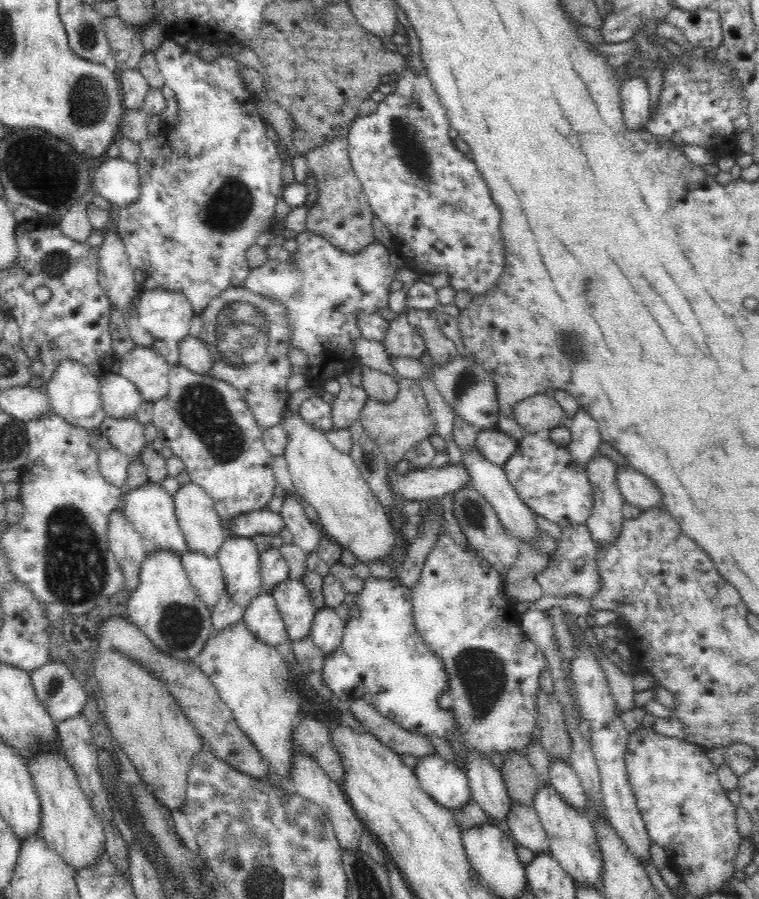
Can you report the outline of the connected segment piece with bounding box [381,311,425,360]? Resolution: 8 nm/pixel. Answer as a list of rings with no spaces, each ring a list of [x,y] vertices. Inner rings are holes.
[[[402,311],[388,320],[388,330],[381,342],[392,356],[409,356],[418,360],[425,350],[424,343],[407,323],[406,315],[407,313]]]

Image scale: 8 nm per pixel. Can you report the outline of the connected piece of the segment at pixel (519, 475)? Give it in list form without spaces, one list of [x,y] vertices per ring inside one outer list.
[[[526,430],[522,434],[514,454],[502,465],[510,485],[536,516],[557,524],[562,532],[579,524],[586,525],[593,511],[593,490],[586,470],[576,463],[568,448],[554,443],[550,436]]]

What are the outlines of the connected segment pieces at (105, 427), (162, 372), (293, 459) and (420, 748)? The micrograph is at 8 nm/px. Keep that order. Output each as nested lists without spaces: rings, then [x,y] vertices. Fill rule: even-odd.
[[[106,415],[99,431],[104,433],[112,447],[120,450],[129,458],[134,458],[142,452],[146,444],[143,429],[144,425],[136,419],[135,415],[120,419]]]
[[[136,345],[118,358],[119,373],[136,385],[143,401],[156,403],[166,397],[170,364],[158,351],[150,346]]]
[[[286,408],[279,424],[287,433],[287,444],[282,455],[286,459],[291,473],[293,486],[297,494],[317,510],[320,526],[326,528],[326,534],[334,538],[343,549],[348,549],[356,554],[356,558],[361,562],[366,562],[366,560],[382,561],[382,558],[386,558],[393,550],[396,540],[395,533],[388,517],[386,517],[385,508],[370,490],[353,458],[334,448],[326,437],[327,432],[308,425],[308,422],[300,417],[300,412],[296,413]]]
[[[362,699],[349,703],[348,710],[362,724],[365,731],[376,735],[382,745],[399,755],[408,754],[420,758],[436,752],[433,743],[426,737],[402,729],[398,723],[384,718],[376,712],[374,706]]]

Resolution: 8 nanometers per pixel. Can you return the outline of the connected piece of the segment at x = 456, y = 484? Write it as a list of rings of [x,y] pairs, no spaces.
[[[451,462],[442,468],[427,468],[398,475],[394,480],[393,490],[405,501],[441,499],[464,487],[471,486],[472,477],[462,462]]]

